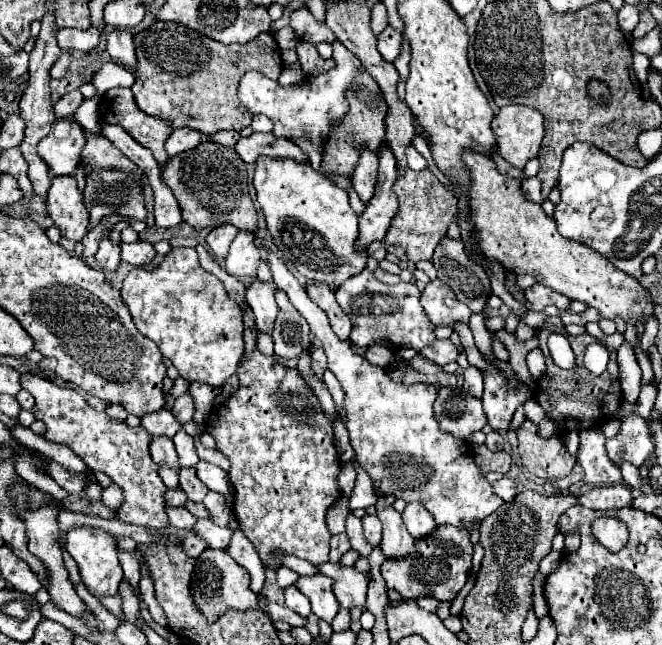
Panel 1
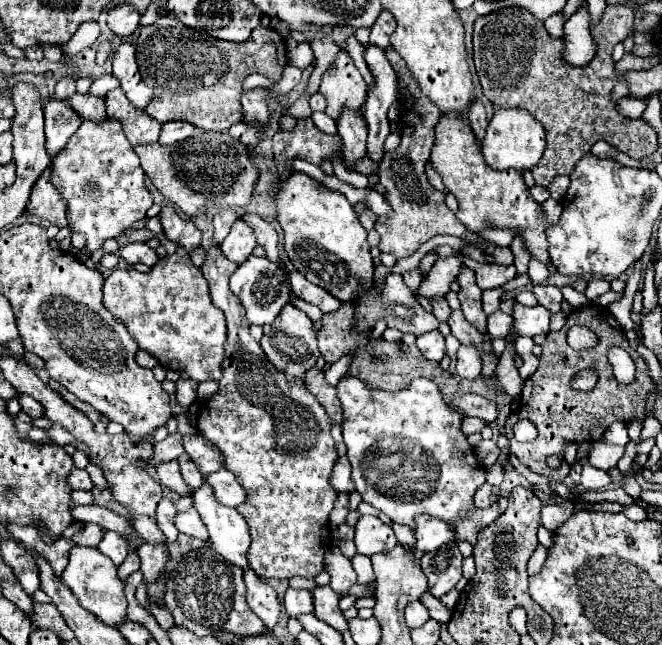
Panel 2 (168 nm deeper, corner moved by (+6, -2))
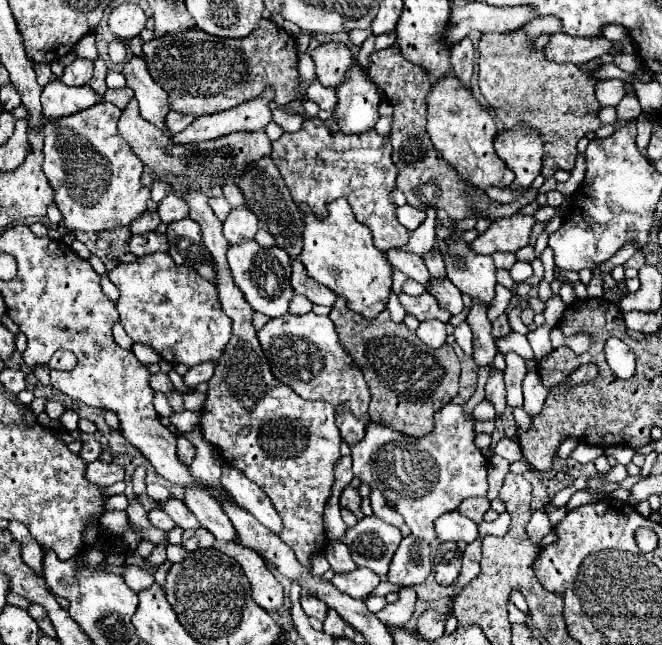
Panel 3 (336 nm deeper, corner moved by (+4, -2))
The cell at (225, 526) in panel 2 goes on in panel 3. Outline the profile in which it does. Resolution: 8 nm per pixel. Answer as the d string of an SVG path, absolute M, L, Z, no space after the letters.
M196 426L192 432L186 432L186 438L194 444L196 448L196 456L190 464L192 476L196 476L198 480L202 480L204 484L212 486L212 488L222 488L220 484L220 474L222 474L222 462L216 456L216 452L212 452L212 444L204 440L200 426Z

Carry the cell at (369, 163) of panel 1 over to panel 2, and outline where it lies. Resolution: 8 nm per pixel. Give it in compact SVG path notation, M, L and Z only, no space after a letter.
M342 112L338 124L338 134L342 138L342 156L348 170L366 154L366 120L360 112Z

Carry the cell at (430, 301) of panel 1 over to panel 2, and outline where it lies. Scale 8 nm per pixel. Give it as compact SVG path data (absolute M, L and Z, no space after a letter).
M460 258L436 260L436 264L430 268L428 276L422 280L420 288L416 290L418 296L422 296L426 300L446 298L446 294L450 292L450 284L456 280L460 268L462 268Z

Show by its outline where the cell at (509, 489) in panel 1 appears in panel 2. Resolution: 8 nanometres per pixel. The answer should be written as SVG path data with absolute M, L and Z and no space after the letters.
M482 484L478 490L476 490L476 496L474 496L474 502L476 502L476 506L480 506L480 508L486 508L486 506L490 506L492 502L496 502L498 500L498 488L496 486L490 486L490 484Z

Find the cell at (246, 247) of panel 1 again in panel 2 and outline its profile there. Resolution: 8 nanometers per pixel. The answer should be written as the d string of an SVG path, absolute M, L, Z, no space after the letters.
M238 218L234 222L230 234L220 244L220 250L234 264L242 264L242 260L246 260L246 256L252 254L254 246L256 246L256 238L254 238L252 230L248 228L248 224L242 218Z

